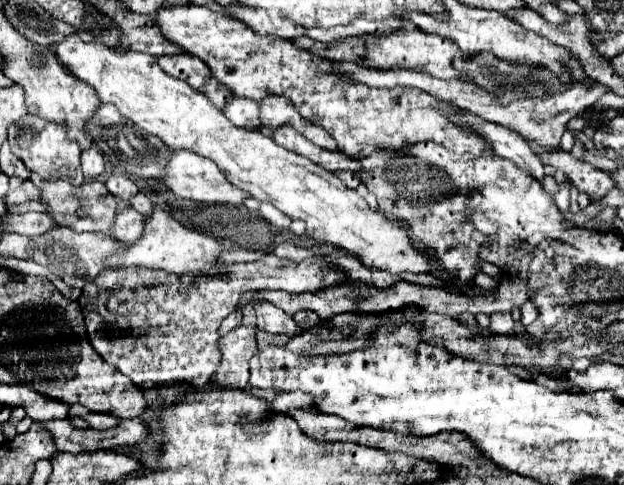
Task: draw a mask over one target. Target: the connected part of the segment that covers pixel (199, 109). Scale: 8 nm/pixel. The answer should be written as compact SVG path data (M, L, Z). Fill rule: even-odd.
M76 33L66 35L62 43L56 43L54 51L62 65L66 65L78 79L90 83L96 89L102 103L116 105L116 109L120 111L122 117L126 117L128 121L132 121L136 127L144 129L146 133L156 135L166 147L170 147L170 149L188 147L192 151L198 151L202 157L212 159L232 185L240 187L242 191L246 191L248 195L252 195L258 201L272 203L276 209L284 211L292 219L306 221L306 233L310 237L314 237L316 241L332 243L332 245L346 249L348 253L360 257L360 261L364 265L368 265L370 269L386 269L390 273L402 273L402 271L428 273L430 271L428 257L424 253L420 253L416 247L412 247L410 239L406 237L406 231L396 221L392 221L376 211L370 211L366 199L358 197L356 191L350 191L332 171L326 171L326 169L314 165L310 159L276 145L270 137L262 135L260 131L234 127L222 115L222 111L218 111L210 103L210 99L204 93L194 91L186 81L164 73L160 69L160 65L156 63L156 57L152 57L148 53L136 53L136 51L120 53L120 51L114 51L114 47L108 47L102 43L92 43L92 41L86 43Z

